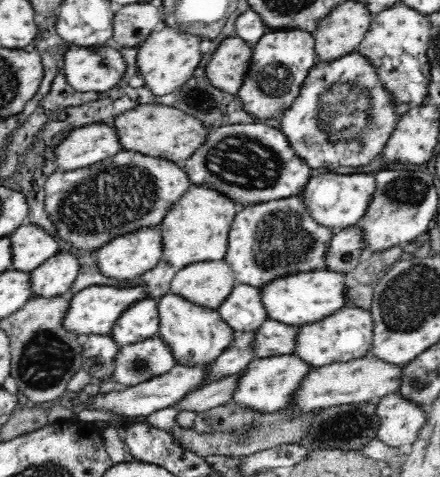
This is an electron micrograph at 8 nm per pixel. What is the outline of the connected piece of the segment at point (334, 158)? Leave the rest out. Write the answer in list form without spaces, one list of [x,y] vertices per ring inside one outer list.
[[[348,52],[329,62],[317,60],[302,84],[300,95],[281,116],[280,129],[291,141],[295,153],[311,168],[360,167],[368,165],[386,150],[401,119],[396,113],[398,105],[387,84],[380,78],[378,66],[363,52]]]

